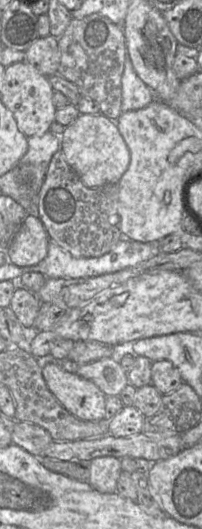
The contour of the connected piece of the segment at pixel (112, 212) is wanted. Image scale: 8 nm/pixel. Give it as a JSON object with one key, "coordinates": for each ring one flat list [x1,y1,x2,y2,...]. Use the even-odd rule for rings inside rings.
{"coordinates":[[57,151,45,174,38,194,37,217,43,223,50,240,74,257,100,257,112,250,121,238,118,214,117,184,88,188,67,163,62,151]]}

